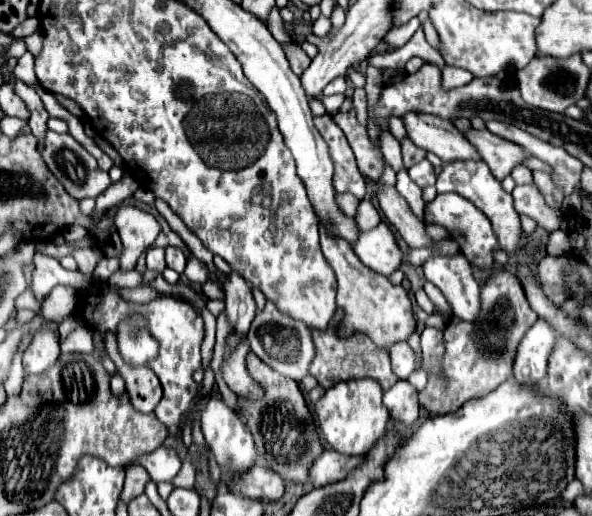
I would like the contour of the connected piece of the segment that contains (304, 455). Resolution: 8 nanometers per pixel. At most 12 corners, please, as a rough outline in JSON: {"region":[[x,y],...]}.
{"region":[[252,352],[260,402],[238,398],[258,454],[302,484],[322,452],[296,380]]}

